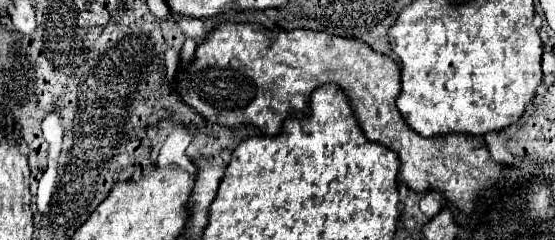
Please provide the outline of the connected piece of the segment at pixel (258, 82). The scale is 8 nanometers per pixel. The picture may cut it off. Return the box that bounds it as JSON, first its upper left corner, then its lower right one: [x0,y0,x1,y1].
[177,24,507,214]

